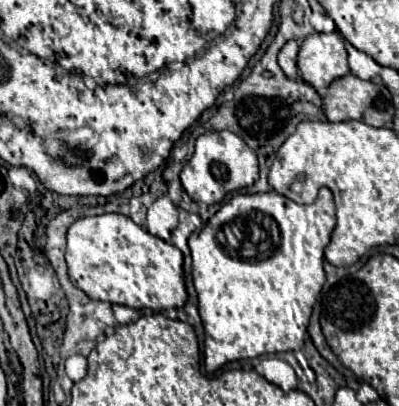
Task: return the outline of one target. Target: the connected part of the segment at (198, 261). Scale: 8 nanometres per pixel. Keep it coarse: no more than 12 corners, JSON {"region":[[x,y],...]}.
{"region":[[233,195],[189,237],[204,367],[303,347],[335,229]]}

